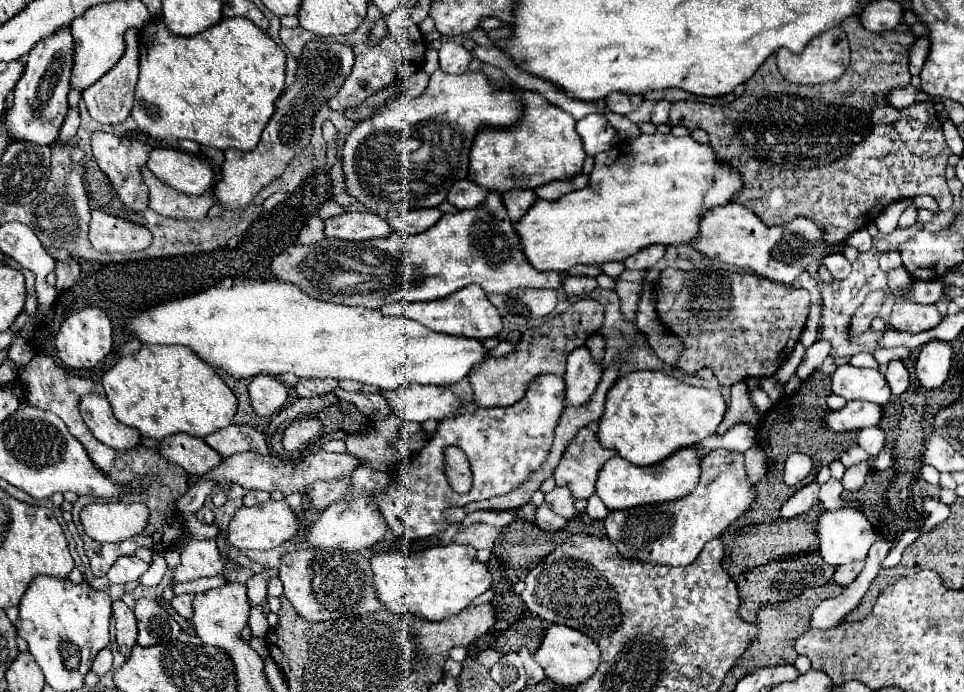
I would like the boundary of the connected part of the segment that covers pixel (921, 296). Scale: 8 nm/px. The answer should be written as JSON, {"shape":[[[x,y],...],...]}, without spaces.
{"shape":[[[929,280],[929,282],[915,282],[909,290],[909,298],[917,304],[935,304],[941,298],[943,282],[941,280]]]}

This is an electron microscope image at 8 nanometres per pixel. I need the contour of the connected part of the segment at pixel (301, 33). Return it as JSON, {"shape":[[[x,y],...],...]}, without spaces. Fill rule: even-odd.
{"shape":[[[281,28],[281,40],[291,50],[291,54],[299,58],[305,42],[309,40],[309,32],[303,28]]]}

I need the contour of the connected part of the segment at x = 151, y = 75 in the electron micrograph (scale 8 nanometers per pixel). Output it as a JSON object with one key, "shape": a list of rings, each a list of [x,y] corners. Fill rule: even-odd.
{"shape":[[[221,18],[205,32],[181,38],[169,34],[159,20],[151,20],[139,32],[139,48],[141,64],[131,116],[145,134],[157,140],[187,138],[217,150],[251,150],[257,146],[263,128],[275,112],[275,100],[285,88],[285,54],[267,32],[247,18]]]}

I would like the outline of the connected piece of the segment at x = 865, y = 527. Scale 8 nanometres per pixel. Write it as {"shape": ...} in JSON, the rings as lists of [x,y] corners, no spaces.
{"shape":[[[851,508],[823,512],[817,520],[817,532],[819,532],[819,554],[829,566],[841,566],[863,560],[877,536],[869,520],[863,516],[863,512]]]}

